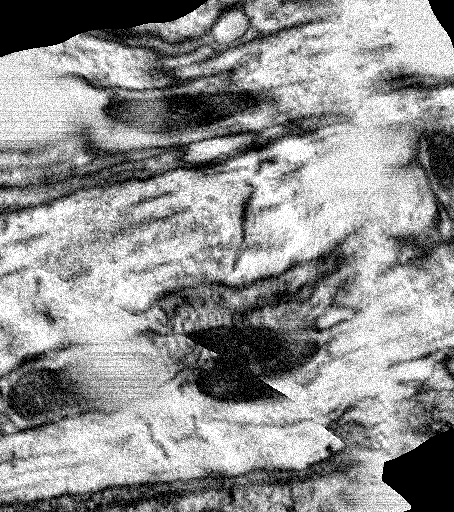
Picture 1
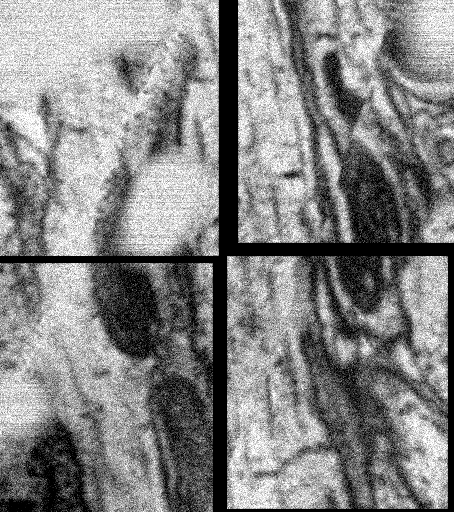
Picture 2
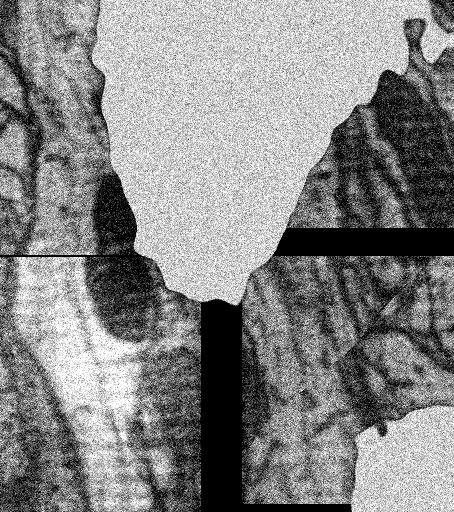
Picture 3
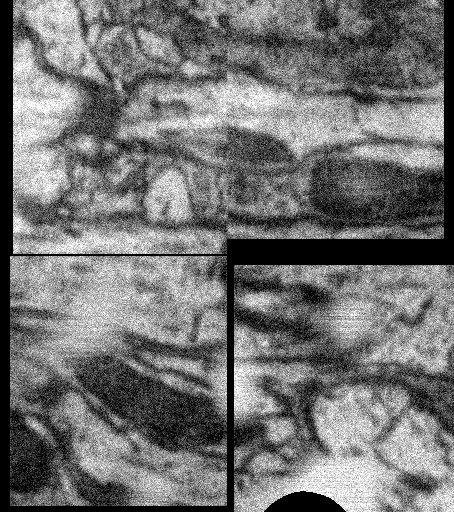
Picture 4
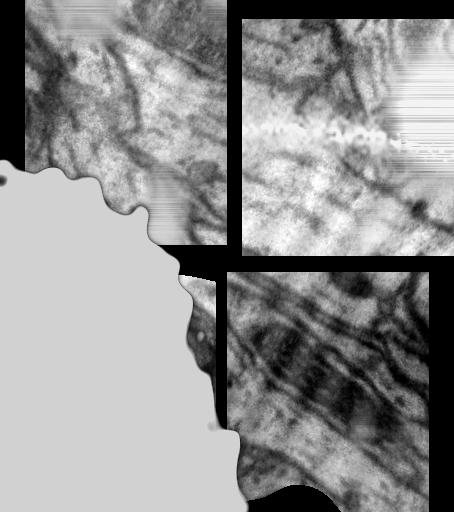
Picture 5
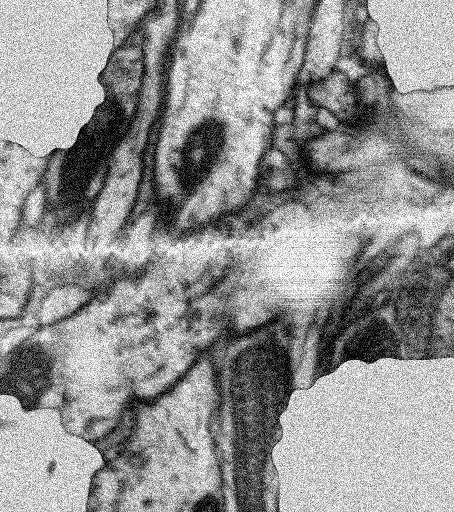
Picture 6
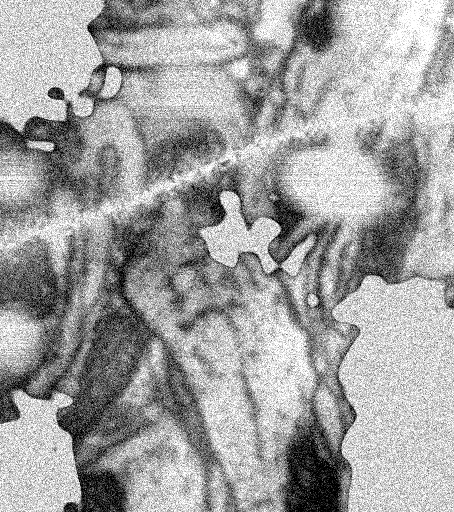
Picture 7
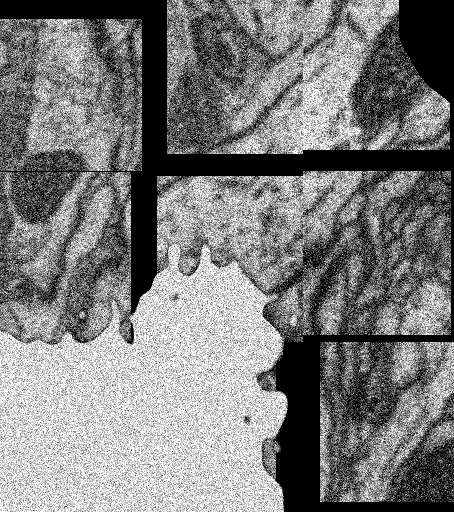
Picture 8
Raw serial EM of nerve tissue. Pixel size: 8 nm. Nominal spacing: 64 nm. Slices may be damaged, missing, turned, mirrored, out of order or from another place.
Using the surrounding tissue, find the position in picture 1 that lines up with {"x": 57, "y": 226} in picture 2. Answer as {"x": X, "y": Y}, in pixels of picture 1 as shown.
{"x": 320, "y": 443}

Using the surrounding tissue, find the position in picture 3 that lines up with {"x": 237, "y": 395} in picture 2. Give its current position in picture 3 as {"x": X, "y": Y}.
{"x": 276, "y": 379}

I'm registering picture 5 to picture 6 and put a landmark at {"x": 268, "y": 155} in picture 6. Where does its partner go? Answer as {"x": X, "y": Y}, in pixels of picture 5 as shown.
{"x": 413, "y": 200}

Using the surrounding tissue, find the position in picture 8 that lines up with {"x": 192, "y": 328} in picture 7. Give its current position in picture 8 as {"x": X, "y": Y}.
{"x": 254, "y": 183}

